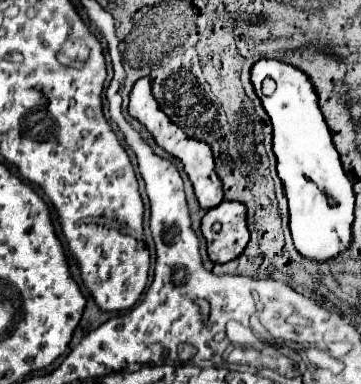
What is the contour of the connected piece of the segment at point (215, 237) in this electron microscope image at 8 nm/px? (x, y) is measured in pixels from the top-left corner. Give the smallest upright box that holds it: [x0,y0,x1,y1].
[201,201,249,263]

